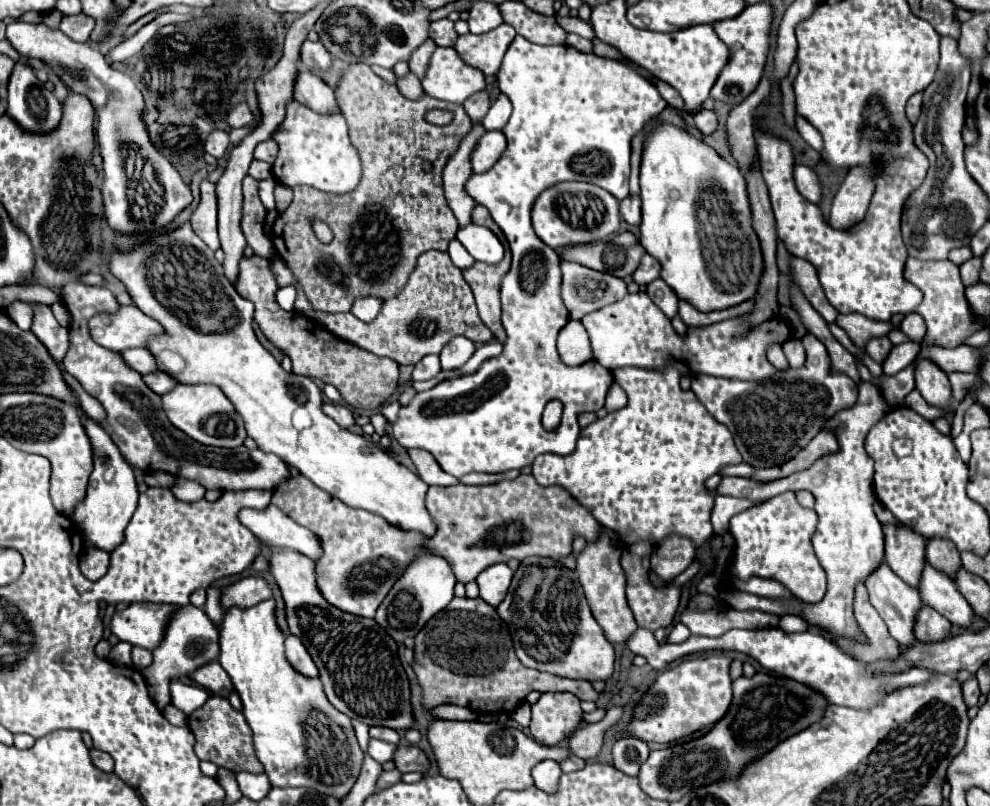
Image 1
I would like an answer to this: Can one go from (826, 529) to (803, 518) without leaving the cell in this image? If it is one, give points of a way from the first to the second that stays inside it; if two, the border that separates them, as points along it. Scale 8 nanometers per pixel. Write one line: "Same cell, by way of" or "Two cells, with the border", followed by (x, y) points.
Two cells, with the border (827, 584), (825, 569), (820, 563), (812, 543), (812, 537), (818, 524), (818, 516), (814, 509)

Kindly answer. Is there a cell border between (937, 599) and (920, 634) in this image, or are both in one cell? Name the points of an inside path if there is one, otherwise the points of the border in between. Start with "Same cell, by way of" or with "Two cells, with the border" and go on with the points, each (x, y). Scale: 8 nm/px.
Two cells, with the border (922, 605), (933, 608), (933, 610), (945, 616), (952, 625)

